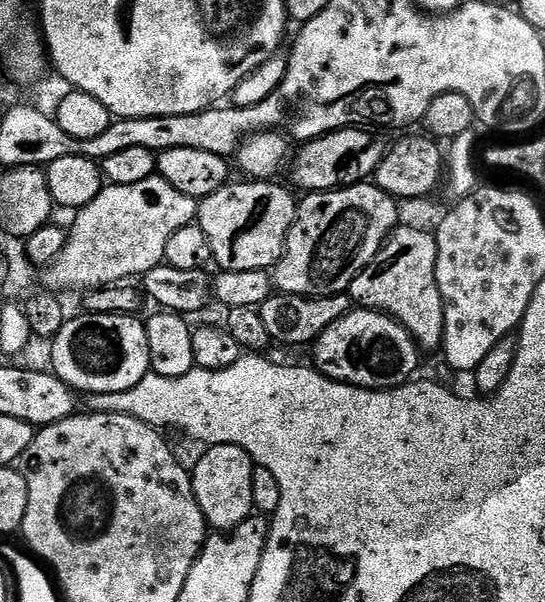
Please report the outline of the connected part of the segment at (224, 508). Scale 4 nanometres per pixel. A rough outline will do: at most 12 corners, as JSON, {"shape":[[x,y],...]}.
{"shape":[[209,446],[190,471],[208,527],[252,517],[245,448]]}

